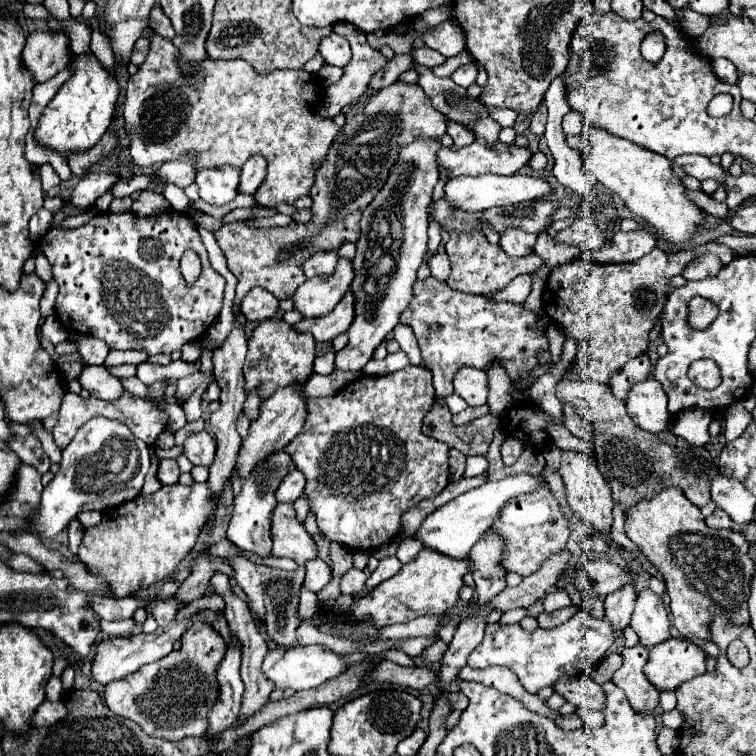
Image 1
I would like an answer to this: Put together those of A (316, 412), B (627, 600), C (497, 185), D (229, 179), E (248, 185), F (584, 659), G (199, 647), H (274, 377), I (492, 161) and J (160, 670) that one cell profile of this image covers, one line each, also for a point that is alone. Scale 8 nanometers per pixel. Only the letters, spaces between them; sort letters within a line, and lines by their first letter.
A
B
C
D
E
F
G J
H
I

